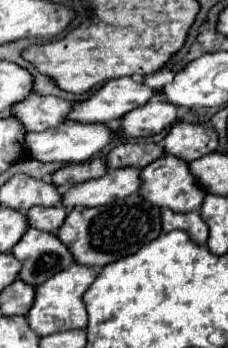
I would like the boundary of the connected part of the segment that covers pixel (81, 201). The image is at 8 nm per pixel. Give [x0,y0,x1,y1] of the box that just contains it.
[62,167,142,209]

